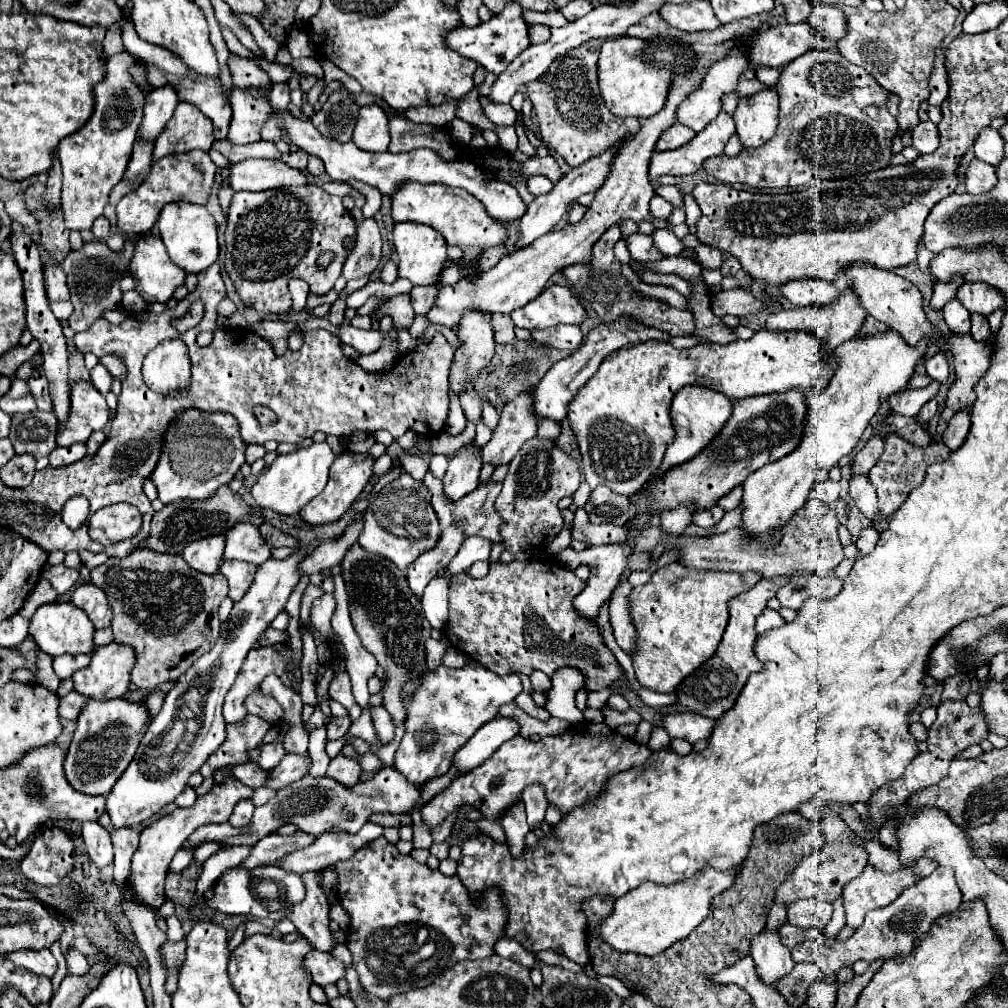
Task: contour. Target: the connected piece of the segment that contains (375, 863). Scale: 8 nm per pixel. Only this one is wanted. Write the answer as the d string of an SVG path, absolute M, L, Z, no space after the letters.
M384 836L364 846L352 860L336 864L336 868L340 878L338 900L350 914L346 948L352 952L362 988L370 996L388 1000L388 996L428 986L440 972L460 960L490 958L494 954L494 944L504 936L504 908L500 908L500 896L496 896L496 892L488 892L484 904L472 904L472 900L468 900L468 890L456 876L444 876L440 870L430 870L412 856L400 854Z

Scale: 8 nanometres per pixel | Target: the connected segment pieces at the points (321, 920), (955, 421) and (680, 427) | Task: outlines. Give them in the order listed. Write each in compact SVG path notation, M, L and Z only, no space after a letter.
M306 872L302 876L302 882L306 886L306 896L302 902L292 906L286 918L296 926L300 936L304 936L314 949L329 952L334 946L334 940L328 930L328 922L330 922L328 898L322 892L316 872Z
M968 410L956 412L956 414L952 416L952 420L950 420L944 436L942 436L942 442L944 442L950 450L958 450L958 448L964 444L964 440L968 438L970 426L972 426L972 422L970 422L970 412L968 412Z
M684 386L676 392L676 396L672 400L670 416L672 416L672 424L676 428L676 440L672 442L672 446L668 446L660 472L690 460L702 448L706 448L710 444L710 440L724 428L724 424L732 416L732 400L728 396L724 396L722 392L716 392L706 386Z

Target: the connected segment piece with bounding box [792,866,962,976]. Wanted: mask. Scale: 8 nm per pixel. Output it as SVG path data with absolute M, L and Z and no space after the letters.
M938 866L930 876L922 878L918 884L912 888L906 888L896 902L888 904L886 908L878 908L866 914L864 924L856 928L856 932L844 940L844 942L834 942L834 946L822 946L816 944L814 940L800 942L792 948L792 960L794 962L814 962L822 968L824 976L832 976L840 972L844 966L852 966L856 960L866 960L872 962L876 958L896 958L896 956L906 956L914 948L914 940L920 932L928 932L932 922L942 916L956 912L962 904L962 893L955 882L954 870L948 866Z

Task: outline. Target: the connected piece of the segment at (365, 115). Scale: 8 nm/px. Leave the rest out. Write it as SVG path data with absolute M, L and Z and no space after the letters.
M378 104L360 108L352 142L368 152L384 152L390 144L388 116Z

